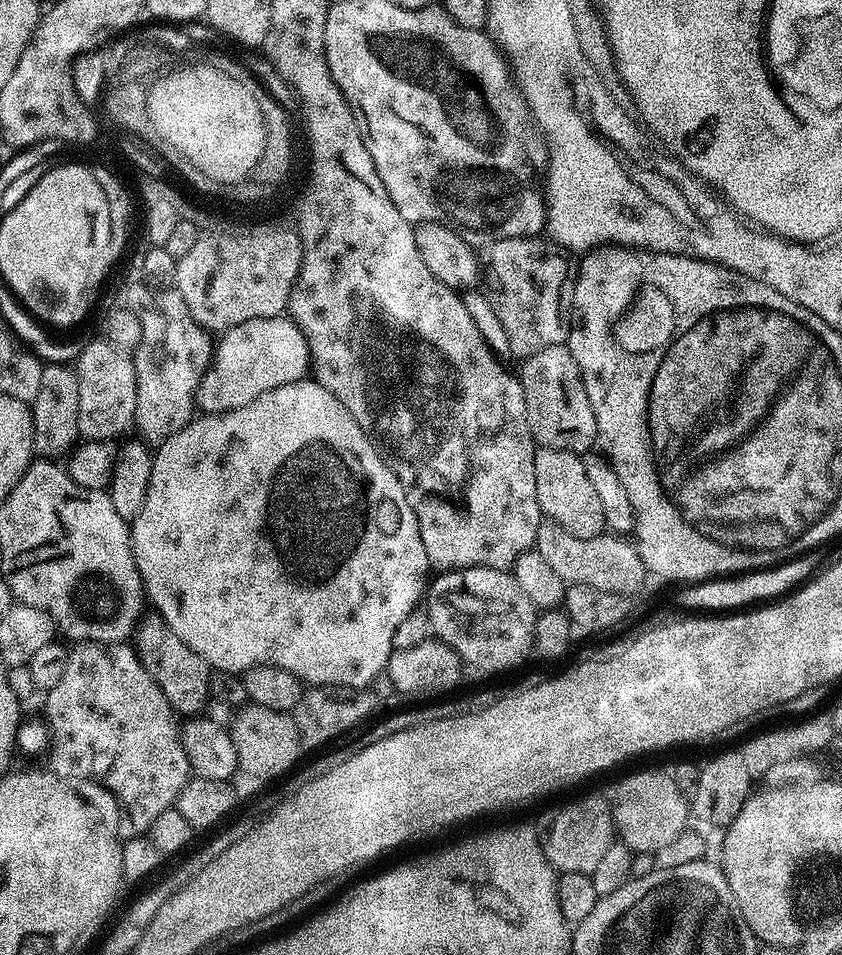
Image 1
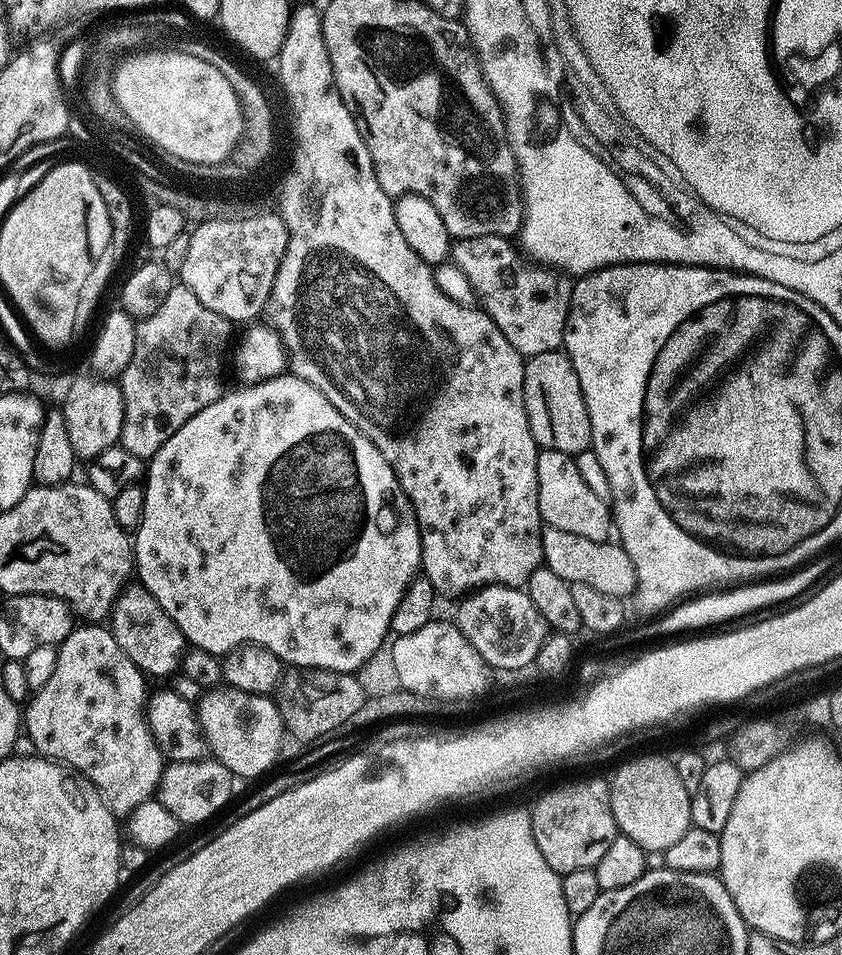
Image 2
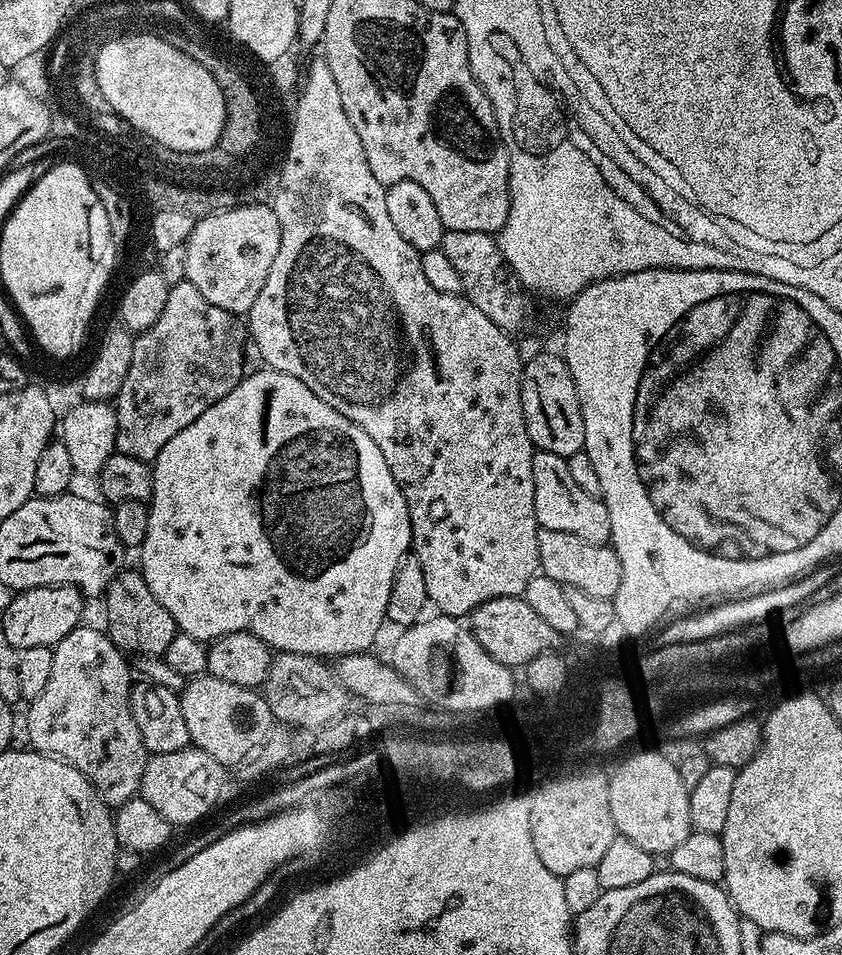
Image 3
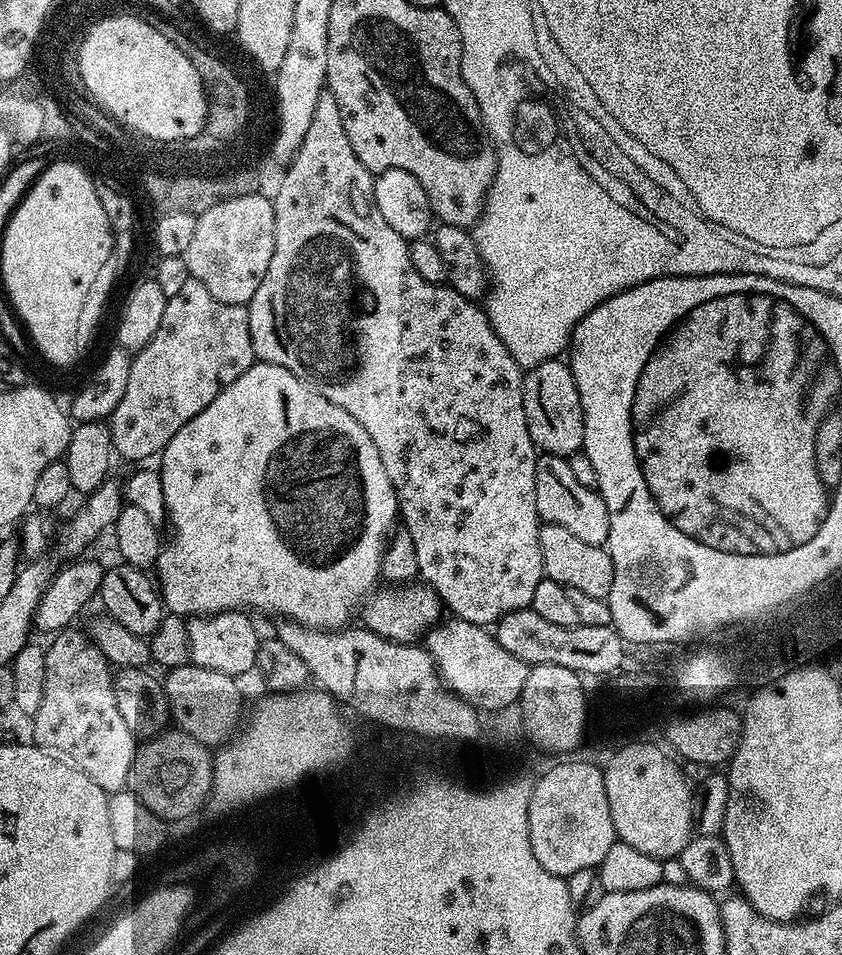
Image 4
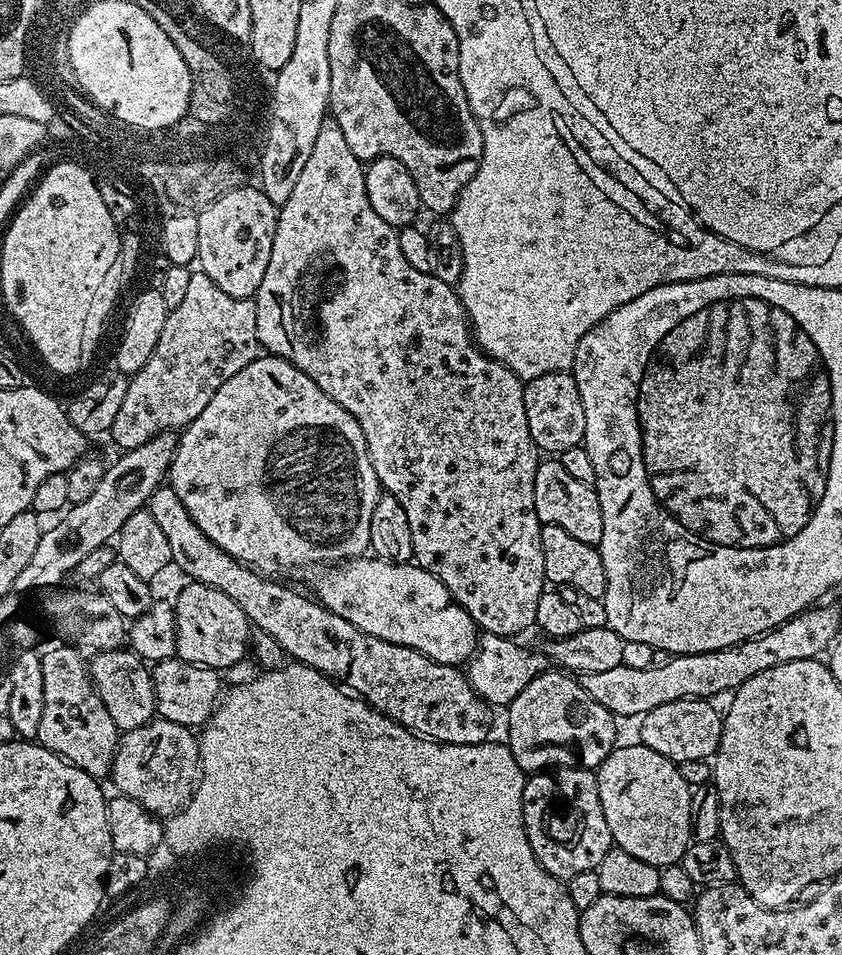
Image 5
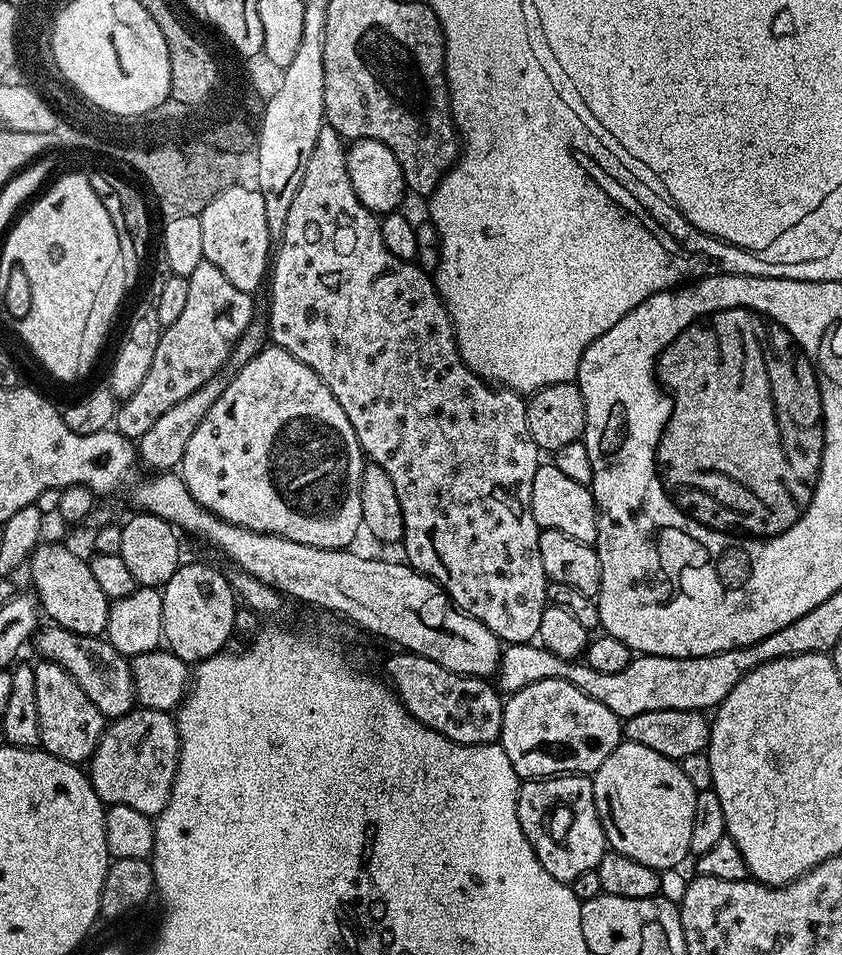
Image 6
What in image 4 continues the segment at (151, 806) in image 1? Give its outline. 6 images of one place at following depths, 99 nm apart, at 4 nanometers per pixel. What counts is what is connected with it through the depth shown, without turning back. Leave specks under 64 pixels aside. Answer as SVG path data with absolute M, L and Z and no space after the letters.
M69 626L57 632L47 641L46 687L42 690L42 703L35 716L31 717L32 740L35 747L51 756L53 761L68 765L80 772L86 780L99 788L101 793L122 792L128 788L128 775L138 747L138 738L126 726L122 713L118 711L118 698L114 698L114 668L108 663L102 650L92 641L87 631L75 632Z

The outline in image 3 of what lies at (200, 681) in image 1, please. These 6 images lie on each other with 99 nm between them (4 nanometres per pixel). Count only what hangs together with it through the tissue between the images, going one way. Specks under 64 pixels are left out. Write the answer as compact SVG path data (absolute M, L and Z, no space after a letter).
M121 570L112 579L108 591L102 597L104 616L108 619L106 631L109 638L125 654L136 656L163 656L166 646L174 642L178 631L174 618L158 598L146 586L146 578L139 570Z

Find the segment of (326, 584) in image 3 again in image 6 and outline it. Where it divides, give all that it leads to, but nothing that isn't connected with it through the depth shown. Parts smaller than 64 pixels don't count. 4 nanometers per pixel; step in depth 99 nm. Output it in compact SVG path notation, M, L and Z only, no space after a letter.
M265 346L260 353L246 366L242 366L228 381L226 390L210 406L206 418L194 430L190 442L186 442L186 454L182 454L182 462L178 469L180 475L186 482L190 494L206 510L210 510L218 518L222 518L231 524L237 524L243 528L249 528L255 532L273 532L275 536L290 538L290 542L306 542L306 546L318 546L319 548L343 548L347 549L348 544L356 535L361 535L364 519L362 518L362 474L366 457L360 448L358 438L354 434L354 426L350 426L350 418L346 418L346 410L338 406L338 398L330 394L330 386L310 370L294 354L290 354L285 348Z

